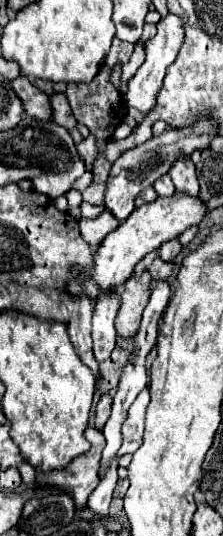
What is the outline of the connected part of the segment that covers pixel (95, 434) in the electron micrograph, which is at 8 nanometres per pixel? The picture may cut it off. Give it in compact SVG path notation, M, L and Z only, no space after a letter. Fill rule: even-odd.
M88 427L86 429L86 439L92 443L90 451L76 457L68 469L62 471L50 471L48 475L40 475L36 473L36 481L38 483L54 483L54 485L66 485L72 489L74 493L74 501L77 509L86 507L88 495L96 489L96 485L100 483L100 457L102 457L102 449L106 445L104 435L100 429L96 427Z

